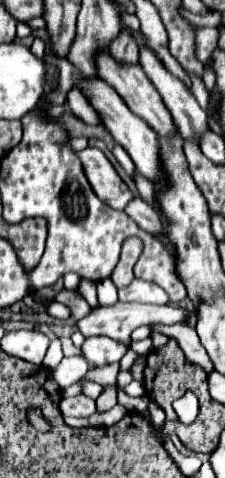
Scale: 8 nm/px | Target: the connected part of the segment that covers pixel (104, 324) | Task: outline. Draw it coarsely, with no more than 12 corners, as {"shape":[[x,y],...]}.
{"shape":[[115,303],[77,321],[85,337],[129,343],[139,325],[197,327],[197,311],[177,305]]}

